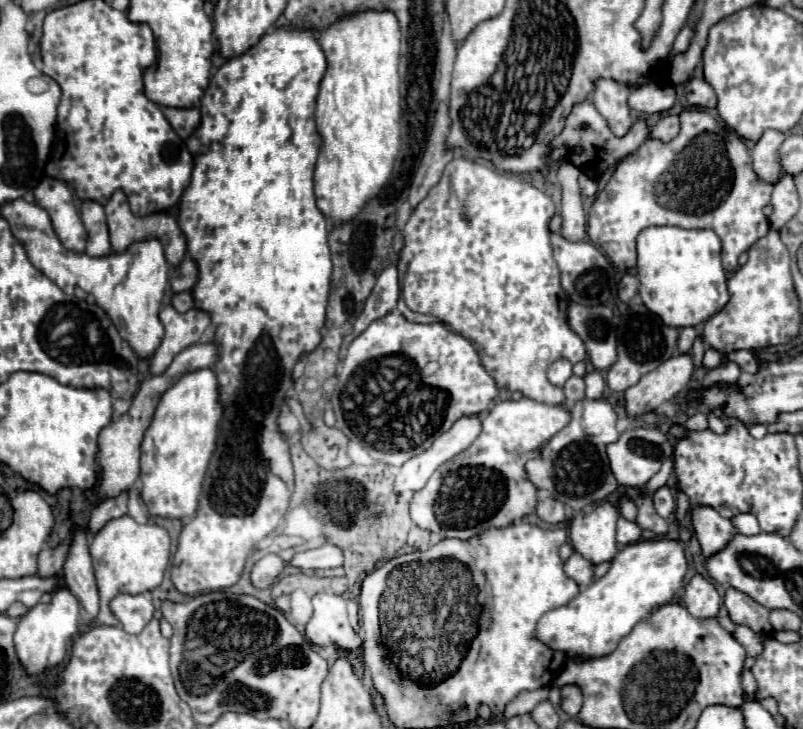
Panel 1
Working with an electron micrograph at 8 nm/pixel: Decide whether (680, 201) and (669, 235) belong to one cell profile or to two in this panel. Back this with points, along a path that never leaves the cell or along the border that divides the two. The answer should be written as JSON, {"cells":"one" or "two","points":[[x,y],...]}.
{"cells":"two","points":[[634,270],[637,265],[636,239],[639,232],[642,232],[649,226],[671,225],[686,229],[714,230],[722,242],[723,268],[729,274]]}

